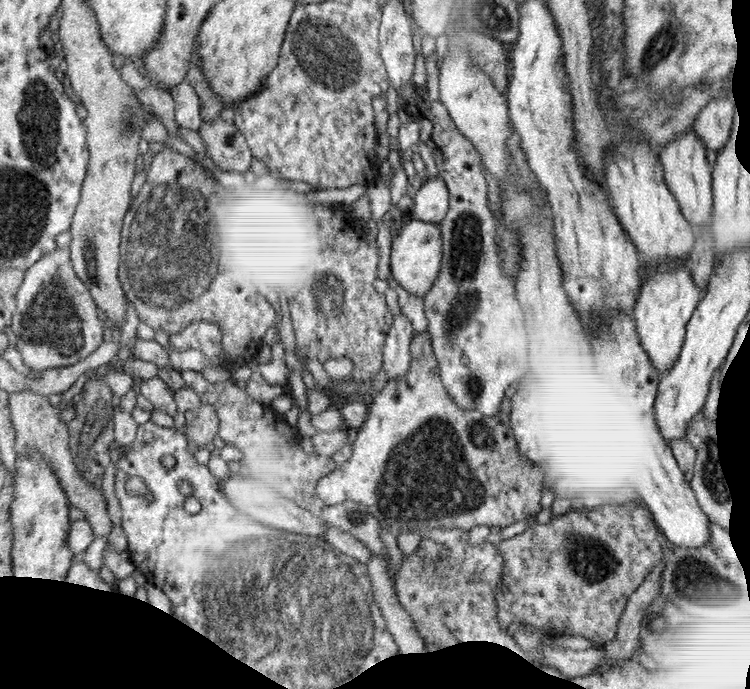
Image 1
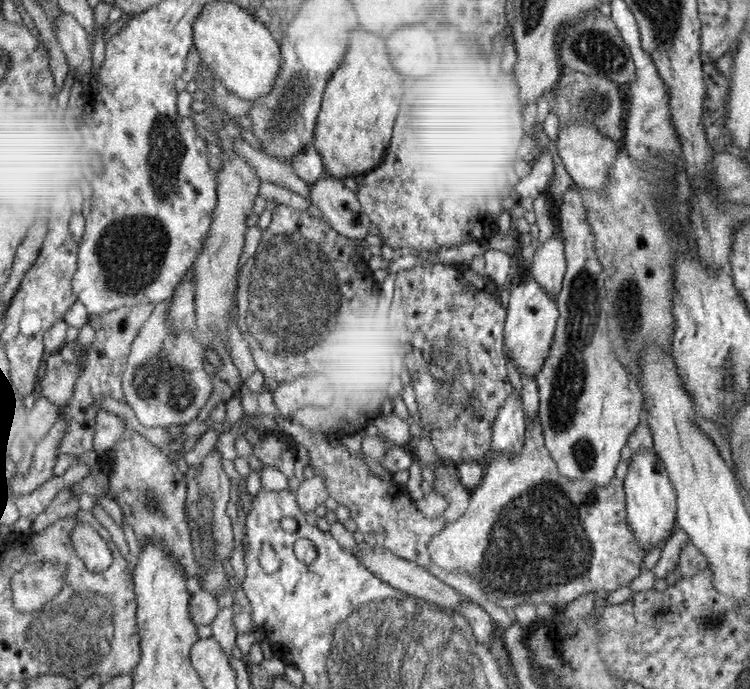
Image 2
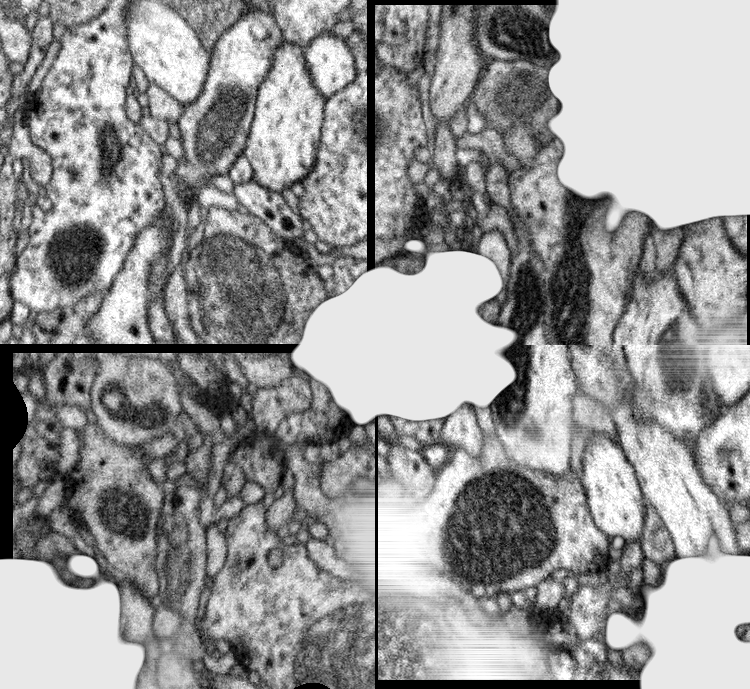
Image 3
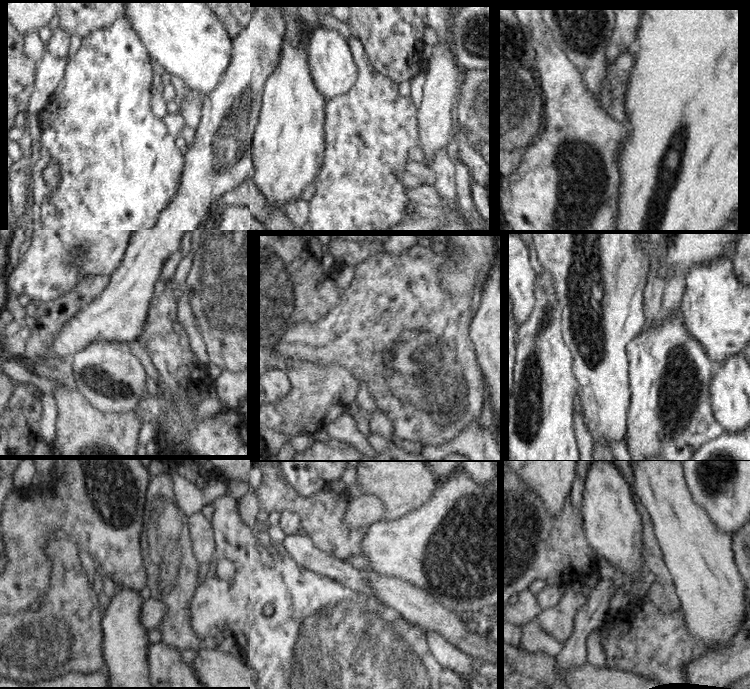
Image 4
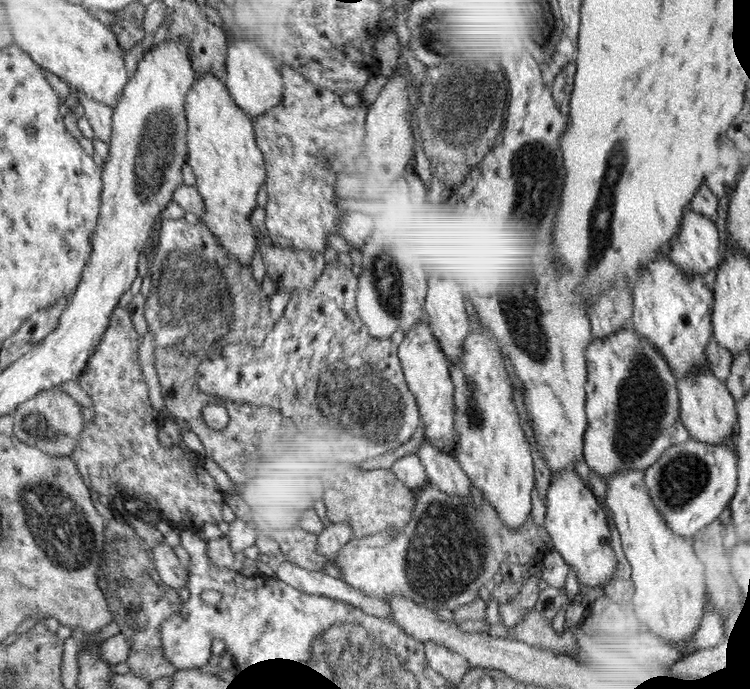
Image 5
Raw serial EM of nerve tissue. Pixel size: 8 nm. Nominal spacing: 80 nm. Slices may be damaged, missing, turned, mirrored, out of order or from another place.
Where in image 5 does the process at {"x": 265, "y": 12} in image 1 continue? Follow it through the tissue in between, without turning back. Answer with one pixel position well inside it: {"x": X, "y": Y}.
{"x": 226, "y": 159}

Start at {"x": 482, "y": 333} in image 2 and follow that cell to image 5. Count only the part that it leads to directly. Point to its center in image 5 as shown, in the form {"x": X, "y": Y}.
{"x": 318, "y": 360}

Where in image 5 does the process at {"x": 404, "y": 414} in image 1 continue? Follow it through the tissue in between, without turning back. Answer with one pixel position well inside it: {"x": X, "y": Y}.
{"x": 443, "y": 557}

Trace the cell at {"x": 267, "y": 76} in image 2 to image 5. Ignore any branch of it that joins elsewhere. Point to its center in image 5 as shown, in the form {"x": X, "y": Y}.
{"x": 71, "y": 42}

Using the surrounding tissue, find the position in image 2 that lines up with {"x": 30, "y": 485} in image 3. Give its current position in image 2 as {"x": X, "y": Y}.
{"x": 57, "y": 463}

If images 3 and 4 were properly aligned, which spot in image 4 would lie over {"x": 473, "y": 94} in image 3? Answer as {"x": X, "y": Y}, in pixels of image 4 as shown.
{"x": 464, "y": 102}

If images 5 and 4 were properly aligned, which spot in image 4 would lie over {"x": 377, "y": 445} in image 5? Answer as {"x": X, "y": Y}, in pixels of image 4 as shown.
{"x": 435, "y": 430}

